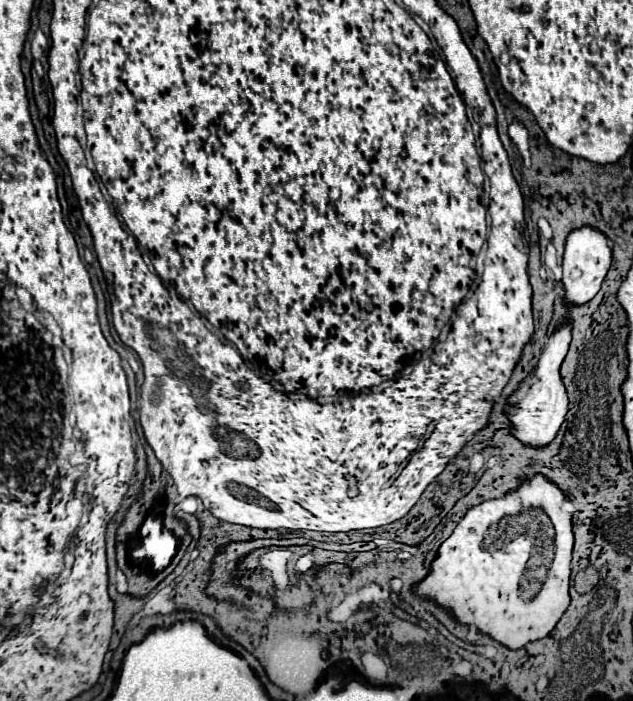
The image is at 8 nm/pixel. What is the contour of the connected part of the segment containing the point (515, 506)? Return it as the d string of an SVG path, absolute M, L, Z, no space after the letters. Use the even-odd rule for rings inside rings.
M537 474L533 478L521 478L521 484L503 498L473 506L441 544L429 576L415 586L415 592L451 610L461 624L477 626L511 650L545 638L569 606L573 524L571 514L561 510L565 500L565 492L557 484ZM541 536L545 548L545 580L537 594L525 600L519 594L519 582L527 570L531 548Z

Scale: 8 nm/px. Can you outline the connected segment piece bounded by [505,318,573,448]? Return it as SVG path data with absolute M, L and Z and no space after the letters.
M565 318L563 324L549 336L543 354L535 366L535 370L519 384L519 388L509 396L507 404L505 404L505 414L511 422L511 434L525 446L531 448L543 448L547 444L551 444L561 428L561 424L565 422L567 410L569 410L569 396L567 396L567 388L561 380L561 364L567 356L569 344L571 344L571 320Z

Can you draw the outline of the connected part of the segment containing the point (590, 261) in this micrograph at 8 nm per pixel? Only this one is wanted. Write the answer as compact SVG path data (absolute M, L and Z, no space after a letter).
M581 226L569 232L565 240L565 254L563 254L563 288L565 288L565 302L567 306L583 306L589 300L595 298L595 294L601 290L601 284L611 268L613 262L613 252L609 246L609 238L593 228L593 226Z

